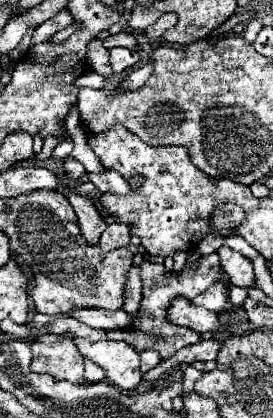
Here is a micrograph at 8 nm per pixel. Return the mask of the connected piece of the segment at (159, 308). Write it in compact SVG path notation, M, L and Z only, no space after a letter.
M209 253L205 257L201 257L199 261L185 265L183 271L165 271L163 263L153 263L153 261L143 261L141 263L141 281L143 281L143 299L141 299L141 311L131 317L133 319L133 327L129 327L129 331L107 331L109 339L123 339L127 341L135 351L143 351L143 349L153 349L159 353L161 361L169 359L171 355L175 355L181 347L193 345L199 341L199 333L189 333L187 327L179 327L169 323L167 319L167 311L173 303L173 299L177 297L185 297L185 299L195 299L197 295L201 295L205 289L211 287L211 283L223 279L219 275L219 257L217 253Z

